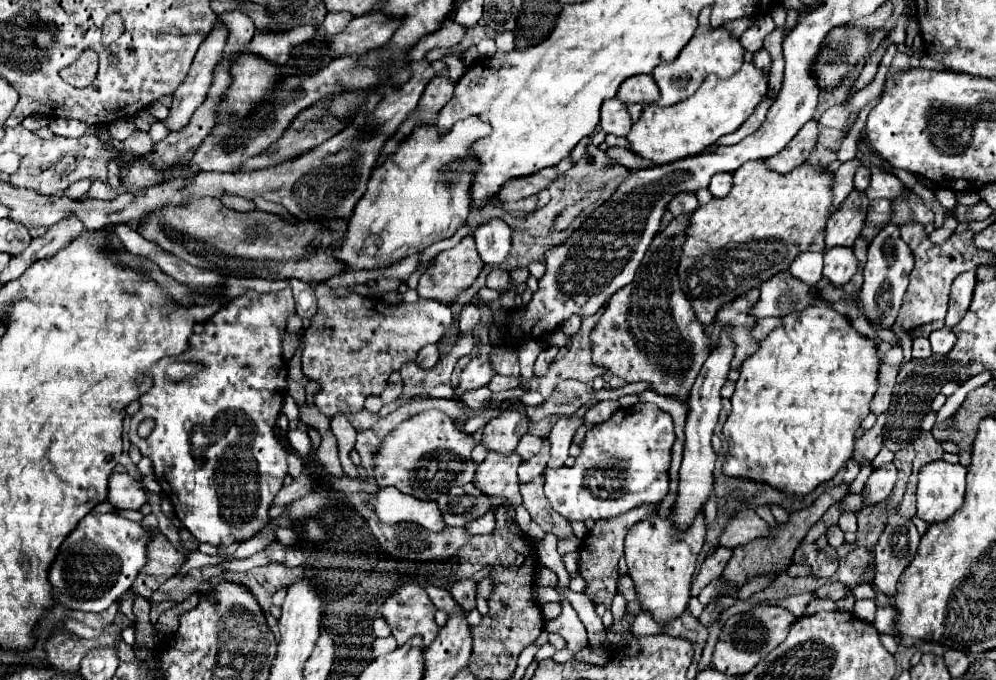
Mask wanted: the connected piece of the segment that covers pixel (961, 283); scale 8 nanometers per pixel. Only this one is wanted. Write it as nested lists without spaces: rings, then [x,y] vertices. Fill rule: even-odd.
[[[965,271],[965,273],[961,273],[961,277],[957,277],[957,281],[953,281],[945,327],[953,329],[963,319],[963,315],[967,313],[967,309],[971,305],[973,289],[975,289],[975,271]]]

